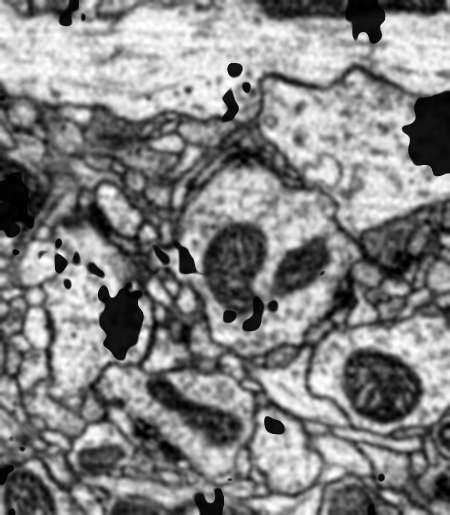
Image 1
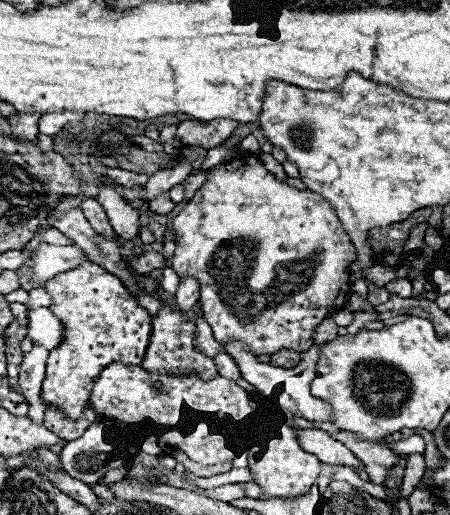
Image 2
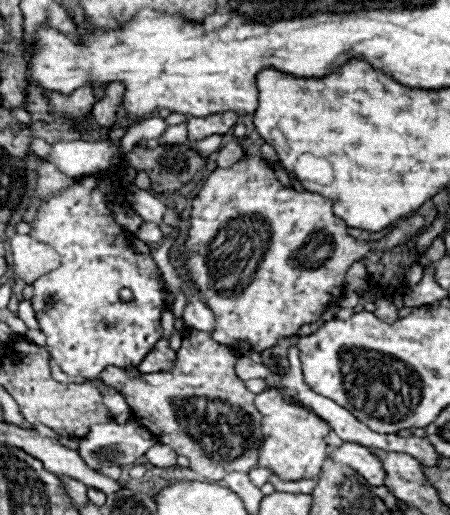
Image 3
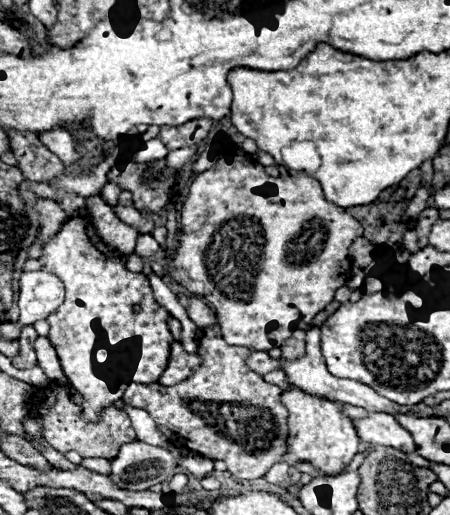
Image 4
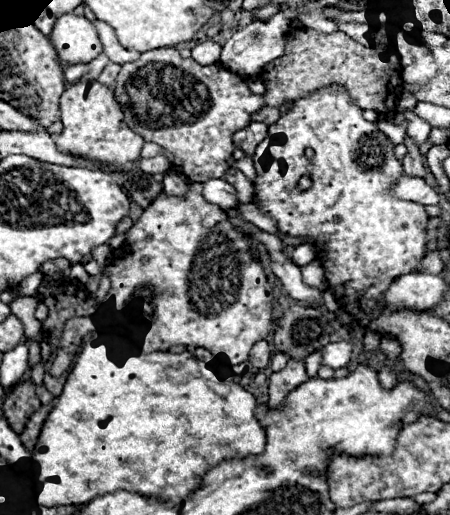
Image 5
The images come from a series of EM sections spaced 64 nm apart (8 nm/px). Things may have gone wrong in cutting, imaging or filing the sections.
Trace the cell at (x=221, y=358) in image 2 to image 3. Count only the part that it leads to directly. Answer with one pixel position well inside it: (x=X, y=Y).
(x=246, y=369)

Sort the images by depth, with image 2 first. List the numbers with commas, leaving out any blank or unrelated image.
2, 1, 4, 3, 5

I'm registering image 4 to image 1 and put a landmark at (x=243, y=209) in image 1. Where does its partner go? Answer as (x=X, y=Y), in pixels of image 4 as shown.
(x=234, y=207)

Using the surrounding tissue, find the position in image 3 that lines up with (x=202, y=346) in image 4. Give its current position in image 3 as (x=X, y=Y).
(x=187, y=341)

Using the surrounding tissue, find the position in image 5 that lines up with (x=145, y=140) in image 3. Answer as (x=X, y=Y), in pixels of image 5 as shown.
(x=343, y=336)

